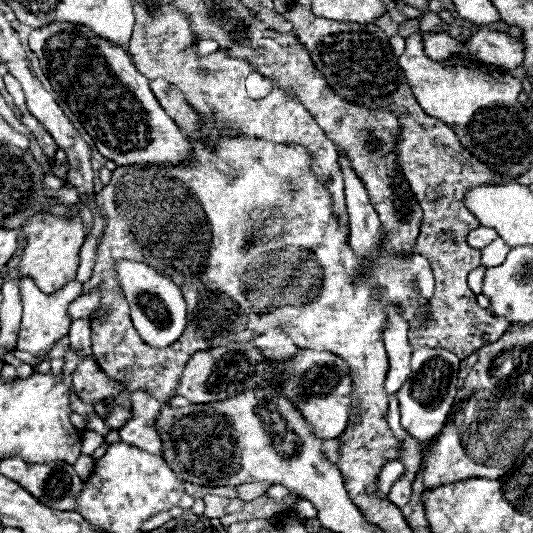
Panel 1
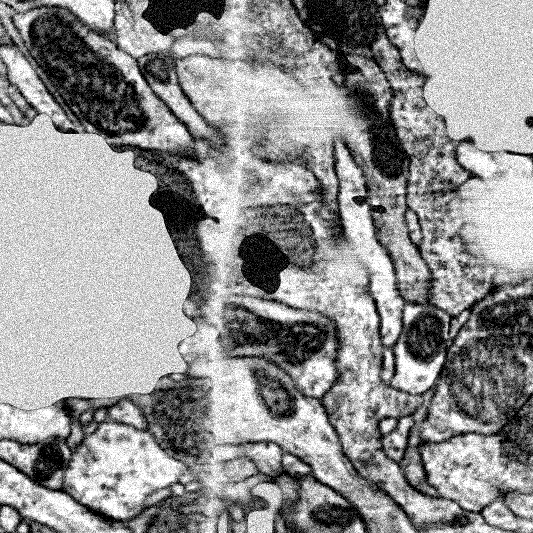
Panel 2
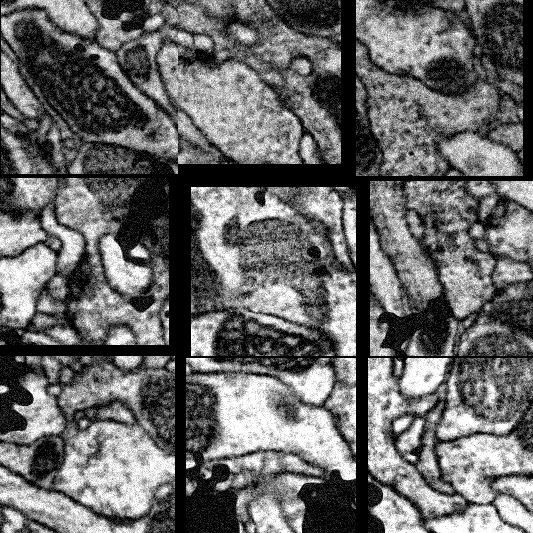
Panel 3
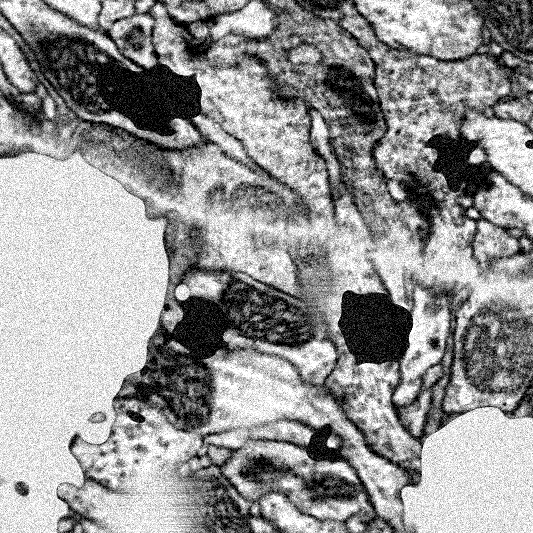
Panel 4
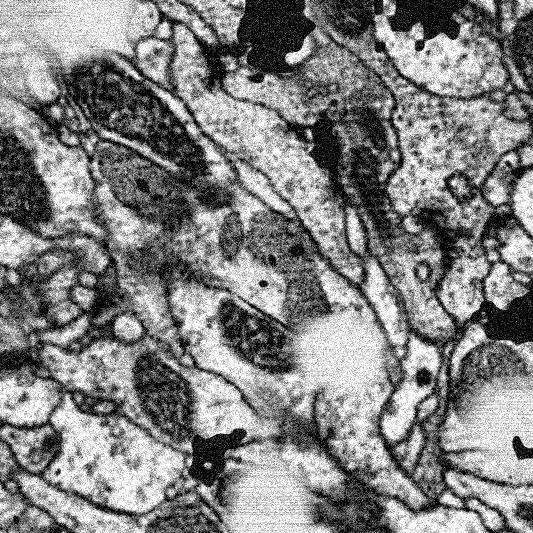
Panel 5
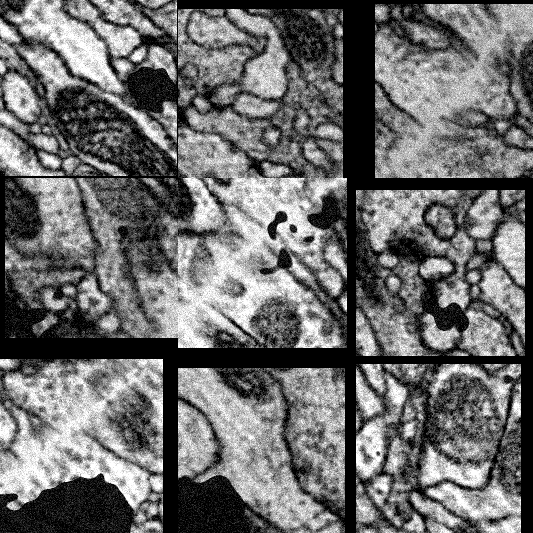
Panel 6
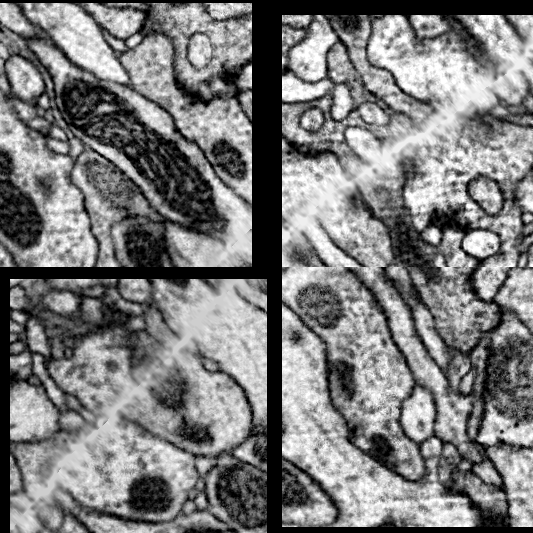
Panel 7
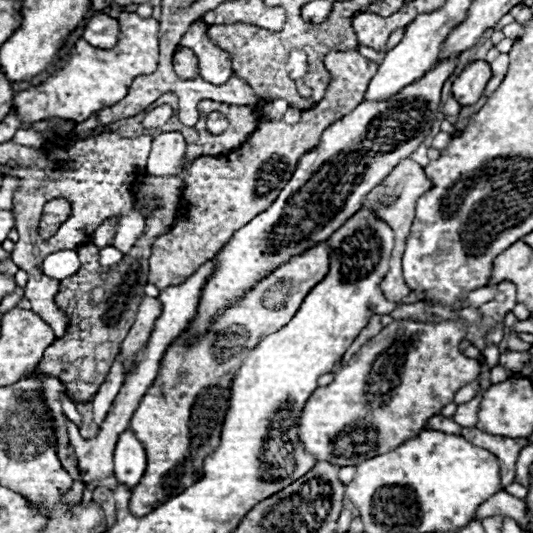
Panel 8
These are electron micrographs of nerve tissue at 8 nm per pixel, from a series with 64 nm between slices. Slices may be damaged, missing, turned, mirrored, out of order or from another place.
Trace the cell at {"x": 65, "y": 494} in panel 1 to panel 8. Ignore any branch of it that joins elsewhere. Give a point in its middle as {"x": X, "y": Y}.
{"x": 506, "y": 449}

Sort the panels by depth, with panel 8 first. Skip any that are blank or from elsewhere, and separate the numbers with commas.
8, 7, 6, 5, 4, 3, 2, 1

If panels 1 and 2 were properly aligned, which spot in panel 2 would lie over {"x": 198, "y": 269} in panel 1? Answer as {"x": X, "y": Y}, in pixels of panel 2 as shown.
{"x": 186, "y": 245}

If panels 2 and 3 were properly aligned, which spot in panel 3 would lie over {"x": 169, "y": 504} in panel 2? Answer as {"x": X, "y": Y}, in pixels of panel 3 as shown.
{"x": 169, "y": 499}

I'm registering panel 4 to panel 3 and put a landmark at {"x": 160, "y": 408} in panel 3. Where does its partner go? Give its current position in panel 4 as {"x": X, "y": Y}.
{"x": 176, "y": 386}

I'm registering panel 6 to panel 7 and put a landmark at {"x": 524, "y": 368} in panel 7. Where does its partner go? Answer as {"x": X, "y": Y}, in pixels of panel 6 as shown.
{"x": 473, "y": 412}

